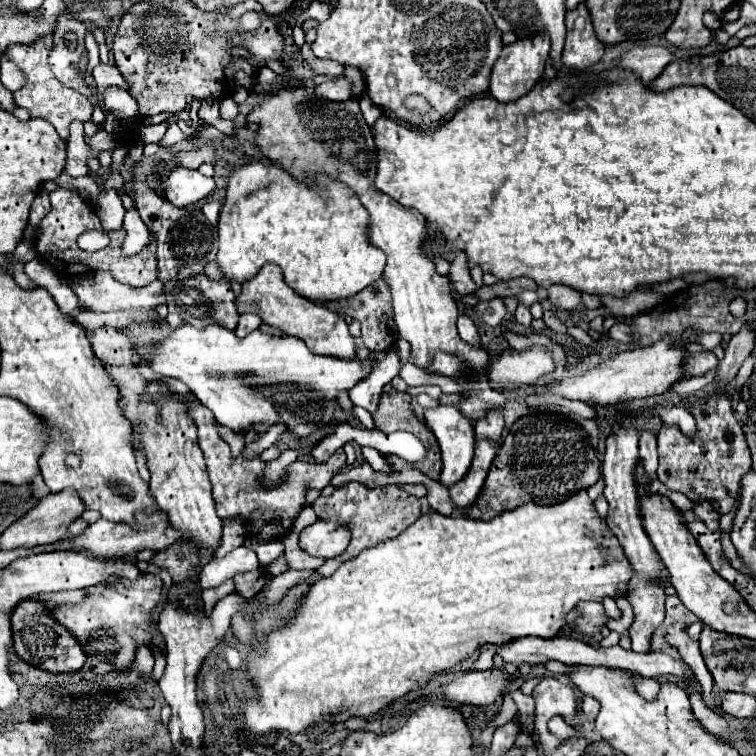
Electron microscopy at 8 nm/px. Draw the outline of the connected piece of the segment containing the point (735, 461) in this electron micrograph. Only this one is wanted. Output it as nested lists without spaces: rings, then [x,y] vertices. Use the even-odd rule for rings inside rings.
[[[720,392],[712,396],[700,394],[694,400],[688,400],[688,404],[692,406],[698,434],[694,438],[686,438],[676,426],[664,426],[658,432],[658,452],[660,452],[658,480],[668,490],[682,492],[690,500],[708,498],[714,502],[714,508],[720,514],[726,514],[734,506],[734,496],[738,492],[742,476],[752,466],[750,450],[742,426],[734,416],[730,400]],[[718,402],[720,402],[720,410],[718,410]]]

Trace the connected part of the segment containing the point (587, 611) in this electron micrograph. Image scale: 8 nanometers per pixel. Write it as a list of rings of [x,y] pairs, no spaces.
[[[582,602],[574,612],[566,614],[566,624],[572,628],[572,632],[584,640],[594,638],[598,630],[606,626],[610,618],[604,612],[604,606],[598,602]]]

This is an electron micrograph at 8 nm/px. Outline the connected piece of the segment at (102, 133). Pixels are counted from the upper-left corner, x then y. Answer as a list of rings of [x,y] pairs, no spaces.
[[[98,130],[92,138],[86,138],[86,142],[98,151],[112,150],[116,146],[114,138],[106,130]]]

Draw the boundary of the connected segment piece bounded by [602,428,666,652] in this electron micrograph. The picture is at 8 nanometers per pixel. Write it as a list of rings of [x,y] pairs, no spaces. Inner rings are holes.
[[[620,428],[616,434],[608,436],[606,440],[606,454],[602,462],[602,476],[606,480],[604,496],[610,504],[608,512],[608,528],[618,538],[634,574],[628,584],[628,602],[634,610],[634,622],[630,626],[632,650],[634,652],[650,652],[650,640],[654,630],[664,622],[664,586],[666,586],[666,568],[656,554],[650,538],[642,528],[642,520],[638,516],[638,482],[636,482],[636,468],[638,468],[638,432],[634,428]]]

